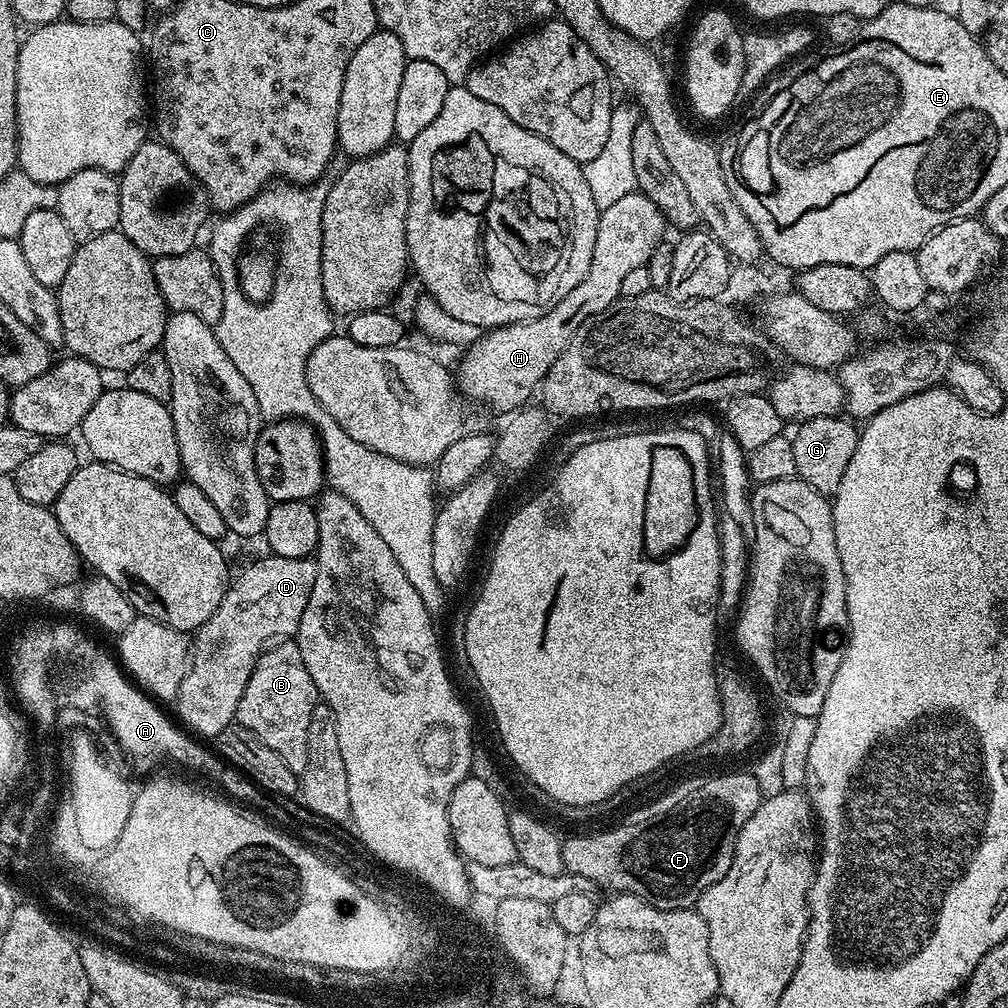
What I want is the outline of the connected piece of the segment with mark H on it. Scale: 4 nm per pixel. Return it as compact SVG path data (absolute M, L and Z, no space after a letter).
M639 190L626 194L626 198L618 198L614 206L606 206L600 214L598 234L594 238L594 256L590 262L590 270L586 270L586 278L582 278L582 282L578 282L578 286L574 286L574 290L570 290L570 294L566 294L566 298L562 298L562 302L558 302L554 310L521 324L487 329L475 342L465 347L460 365L454 368L454 379L461 397L469 401L481 400L486 407L493 408L494 411L500 412L499 414L515 412L525 407L531 401L528 399L539 389L540 382L550 370L550 366L554 366L558 354L562 354L570 338L574 338L578 326L582 326L586 318L606 310L606 306L621 299L620 291L626 273L647 265L650 254L654 254L656 247L665 239L664 228L666 229L666 221L662 210L654 206L654 202L650 202L650 198L646 198Z

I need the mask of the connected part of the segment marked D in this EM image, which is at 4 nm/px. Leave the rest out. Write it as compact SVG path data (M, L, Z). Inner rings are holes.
M264 554L261 560L235 573L218 610L196 629L190 644L190 671L180 683L174 707L179 723L197 737L215 738L236 719L238 702L257 658L273 642L295 637L302 622L302 610L314 590L316 562L312 556L282 558Z

